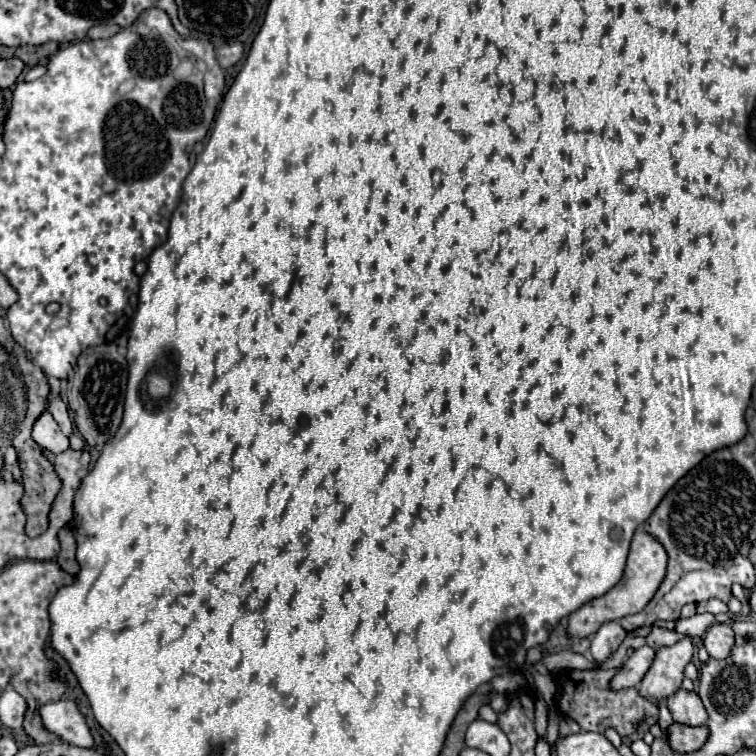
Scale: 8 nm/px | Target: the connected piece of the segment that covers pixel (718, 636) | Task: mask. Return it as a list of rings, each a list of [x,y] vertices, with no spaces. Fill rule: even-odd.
[[[714,623],[706,631],[702,641],[704,641],[704,647],[708,649],[710,657],[724,659],[730,653],[732,645],[734,645],[734,631],[728,623]]]

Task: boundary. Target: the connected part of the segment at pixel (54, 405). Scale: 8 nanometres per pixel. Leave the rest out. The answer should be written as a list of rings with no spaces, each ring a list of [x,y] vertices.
[[[52,391],[52,393],[50,393],[48,411],[50,411],[52,417],[58,421],[62,433],[64,433],[66,437],[70,437],[70,435],[74,433],[74,425],[72,425],[72,419],[70,419],[70,415],[68,415],[68,407],[66,407],[66,403],[62,401],[62,397],[58,395],[58,391]]]

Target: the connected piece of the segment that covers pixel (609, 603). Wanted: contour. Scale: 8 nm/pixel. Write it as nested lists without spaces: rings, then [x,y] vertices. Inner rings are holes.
[[[638,529],[634,533],[632,545],[630,545],[630,555],[628,555],[628,563],[626,563],[622,579],[606,595],[584,603],[580,609],[576,609],[574,613],[568,615],[568,627],[566,627],[568,635],[570,637],[590,637],[600,629],[602,623],[618,621],[626,615],[642,611],[646,607],[646,603],[654,597],[658,585],[662,583],[662,579],[666,575],[666,561],[668,561],[668,557],[666,557],[666,551],[662,549],[662,545],[646,531]]]

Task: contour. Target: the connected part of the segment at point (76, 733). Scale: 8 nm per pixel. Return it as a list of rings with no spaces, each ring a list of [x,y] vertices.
[[[60,699],[56,703],[48,703],[40,707],[42,723],[46,729],[56,733],[62,741],[86,747],[94,745],[94,737],[90,733],[90,725],[86,717],[82,717],[82,711],[78,709],[78,703],[72,699]]]

